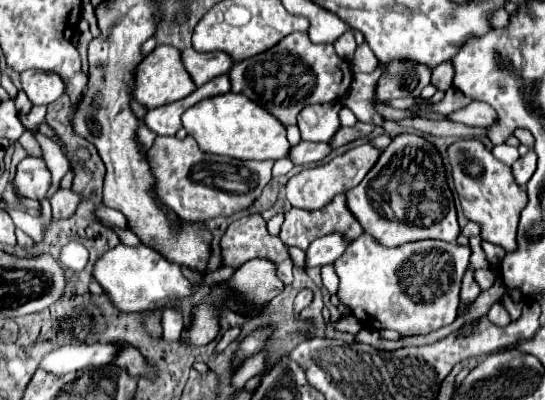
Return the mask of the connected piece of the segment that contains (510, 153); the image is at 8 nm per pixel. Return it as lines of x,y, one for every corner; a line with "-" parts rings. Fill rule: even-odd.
502,143
502,145
496,145
496,147
492,149
492,155
494,155
498,161
502,161
502,163
512,165
512,163
518,159
518,149

